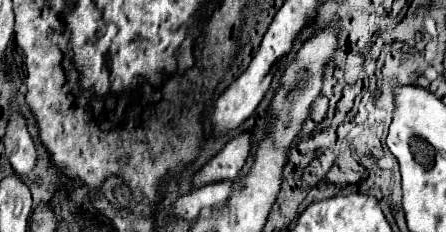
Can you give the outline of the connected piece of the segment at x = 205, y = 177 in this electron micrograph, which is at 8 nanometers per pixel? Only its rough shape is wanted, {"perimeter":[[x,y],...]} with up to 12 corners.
{"perimeter":[[251,132],[229,140],[193,184],[235,180],[249,158]]}

